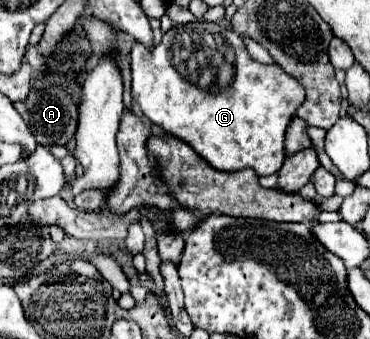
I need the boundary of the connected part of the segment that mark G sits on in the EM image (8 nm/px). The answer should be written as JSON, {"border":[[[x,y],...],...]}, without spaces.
{"border":[[[200,19],[200,21],[194,21],[194,23],[186,23],[186,25],[174,25],[170,31],[164,33],[162,41],[158,45],[152,45],[152,47],[146,47],[142,43],[134,43],[134,47],[130,49],[130,61],[132,61],[132,99],[136,105],[140,105],[140,111],[156,125],[160,125],[168,135],[172,137],[178,137],[182,139],[184,143],[188,143],[198,155],[202,155],[214,169],[220,169],[220,171],[240,171],[240,169],[254,169],[258,175],[272,175],[272,173],[278,173],[278,169],[282,167],[284,163],[284,131],[290,123],[290,119],[294,117],[298,105],[304,101],[304,87],[294,79],[290,77],[288,73],[284,73],[278,65],[262,65],[258,61],[254,61],[242,41],[242,37],[230,29],[224,29],[222,25],[218,23],[212,23],[212,21],[206,21],[206,19]]]}

